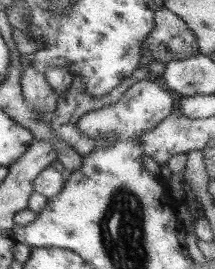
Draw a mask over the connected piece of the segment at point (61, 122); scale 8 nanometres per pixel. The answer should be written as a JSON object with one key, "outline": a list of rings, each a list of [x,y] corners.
{"outline":[[[138,67],[134,72],[132,72],[132,75],[128,76],[126,79],[123,79],[116,87],[110,89],[106,95],[103,95],[100,98],[93,98],[92,96],[88,96],[85,91],[83,91],[83,83],[81,83],[81,79],[77,75],[72,75],[72,82],[65,94],[57,96],[56,109],[54,110],[52,119],[48,122],[48,125],[54,130],[55,136],[59,140],[67,143],[70,147],[72,147],[72,149],[74,149],[74,151],[77,151],[78,155],[81,155],[81,157],[87,153],[90,153],[96,146],[111,144],[114,136],[111,135],[109,137],[91,139],[91,137],[86,137],[75,126],[75,123],[78,121],[78,119],[80,119],[80,117],[82,117],[82,115],[88,113],[90,110],[106,108],[107,105],[112,105],[133,83],[142,80],[158,83],[160,87],[164,88],[166,91],[169,91],[160,75],[150,73],[147,68]]]}

